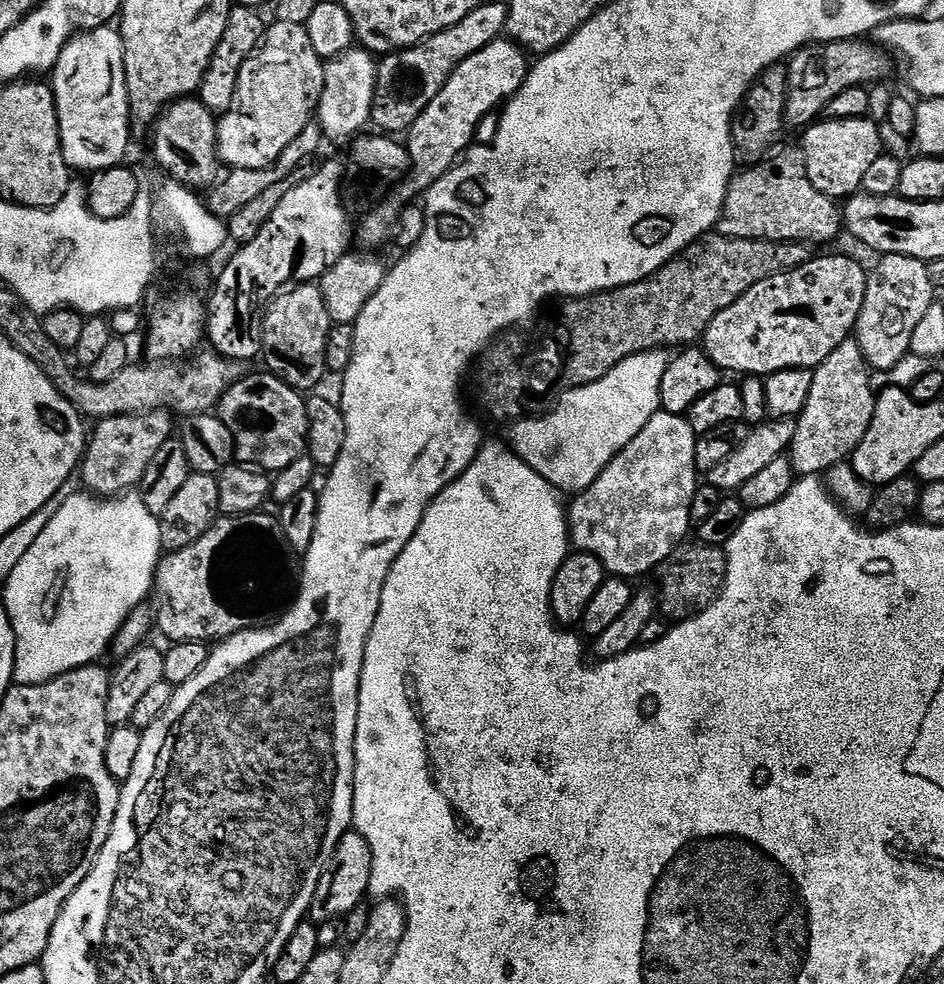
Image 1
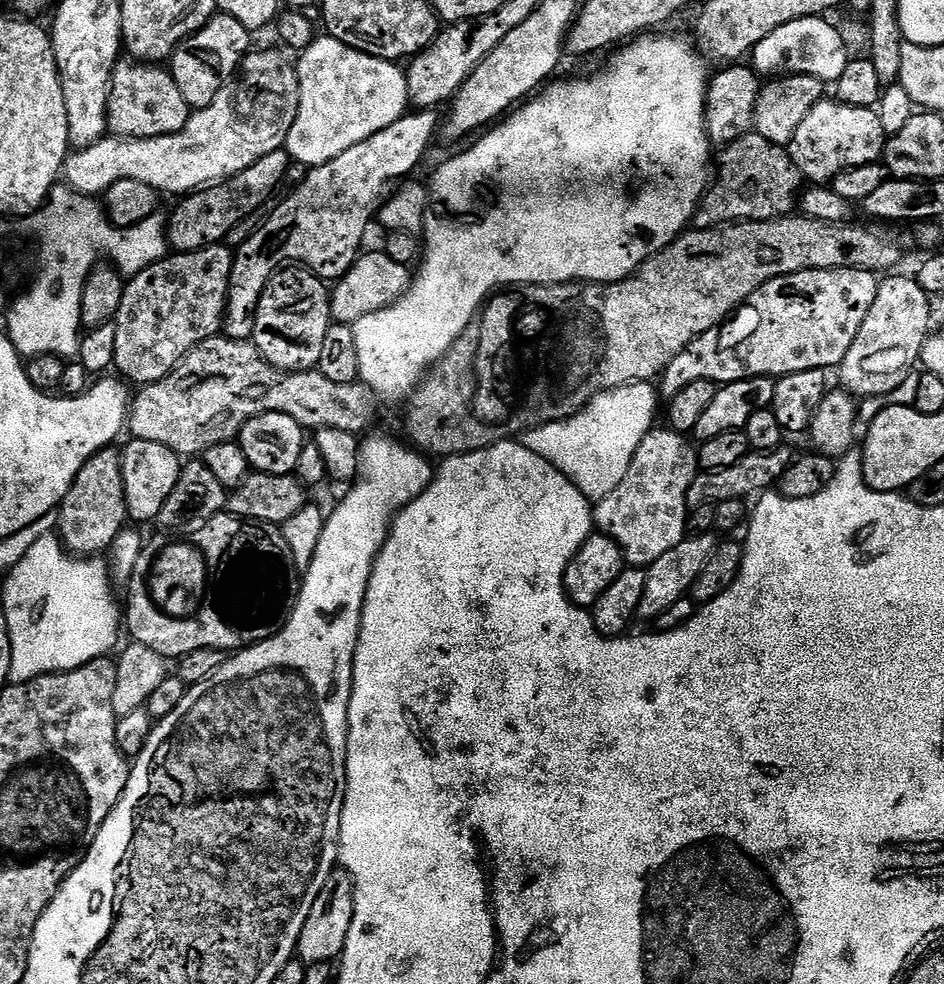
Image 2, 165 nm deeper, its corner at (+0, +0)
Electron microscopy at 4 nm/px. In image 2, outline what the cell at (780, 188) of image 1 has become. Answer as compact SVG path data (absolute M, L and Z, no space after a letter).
M753 130L734 143L723 145L721 152L724 153L719 153L720 169L715 169L714 183L705 191L696 210L696 228L715 228L745 220L775 220L797 207L802 177L787 147L772 144Z

